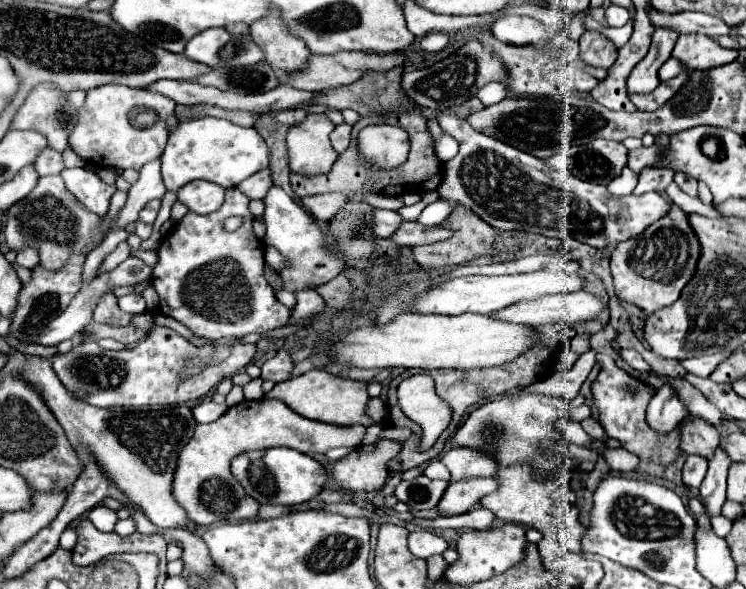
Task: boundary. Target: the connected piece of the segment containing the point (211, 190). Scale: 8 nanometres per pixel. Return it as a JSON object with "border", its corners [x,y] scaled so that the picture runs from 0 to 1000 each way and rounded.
{"border":[[[257,307],[239,321],[239,341],[265,365],[279,365],[298,351],[300,321],[282,307]]]}

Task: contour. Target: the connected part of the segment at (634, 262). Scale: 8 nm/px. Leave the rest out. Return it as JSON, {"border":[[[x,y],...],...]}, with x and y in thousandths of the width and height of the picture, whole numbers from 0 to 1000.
{"border":[[[901,348],[898,358],[866,385],[863,396],[828,413],[820,426],[818,460],[823,474],[823,497],[831,511],[847,514],[863,531],[874,535],[877,528],[901,518],[912,504],[914,487],[933,457],[936,433],[938,419],[933,413],[933,399],[928,399],[922,385],[920,362]]]}

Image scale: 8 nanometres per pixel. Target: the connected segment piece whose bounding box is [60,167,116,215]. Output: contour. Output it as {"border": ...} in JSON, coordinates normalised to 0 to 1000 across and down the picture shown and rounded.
{"border":[[[113,284],[86,287],[80,297],[83,297],[91,324],[107,345],[113,345],[123,362],[129,362],[129,365],[145,362],[147,334],[155,324],[153,314],[142,314],[131,297],[126,297],[123,290],[113,287]]]}

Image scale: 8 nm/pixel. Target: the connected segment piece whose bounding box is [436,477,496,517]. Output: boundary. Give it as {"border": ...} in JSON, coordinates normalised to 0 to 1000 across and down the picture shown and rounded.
{"border":[[[630,813],[601,823],[598,837],[592,840],[590,854],[584,857],[587,874],[584,878],[603,878],[630,868],[649,840],[660,837],[665,830],[665,813]]]}

